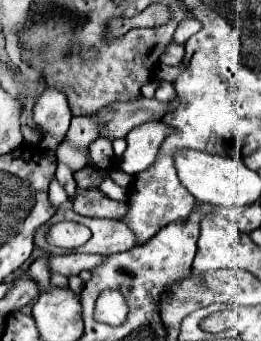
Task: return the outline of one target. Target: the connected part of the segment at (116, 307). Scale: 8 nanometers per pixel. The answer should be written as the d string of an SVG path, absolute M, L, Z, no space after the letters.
M104 291L96 301L96 319L102 323L120 325L124 323L124 317L128 313L128 307L124 303L124 297L118 291Z

